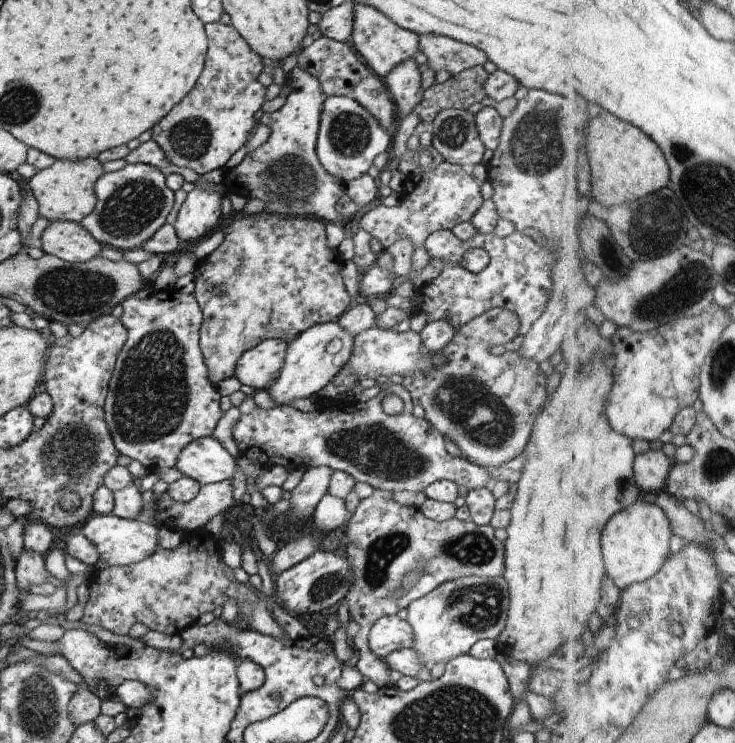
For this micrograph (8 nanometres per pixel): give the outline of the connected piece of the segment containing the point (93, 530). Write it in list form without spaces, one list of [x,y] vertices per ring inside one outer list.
[[[113,512],[106,515],[98,514],[84,523],[82,534],[96,546],[99,561],[111,566],[129,565],[148,558],[156,552],[158,545],[158,531],[160,527],[145,519],[125,519]]]

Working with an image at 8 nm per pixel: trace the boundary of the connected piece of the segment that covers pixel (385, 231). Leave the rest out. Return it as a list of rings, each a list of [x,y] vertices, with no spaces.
[[[444,161],[440,166],[428,172],[411,173],[403,183],[401,202],[396,208],[377,206],[364,214],[360,220],[360,228],[371,234],[382,244],[384,250],[398,240],[412,242],[414,249],[425,246],[430,233],[452,229],[456,224],[471,222],[472,216],[482,206],[481,184],[462,165]]]

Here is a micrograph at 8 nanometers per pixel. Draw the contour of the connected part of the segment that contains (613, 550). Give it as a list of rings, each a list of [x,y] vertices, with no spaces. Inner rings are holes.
[[[644,498],[634,502],[612,518],[604,534],[604,552],[610,576],[614,576],[616,584],[624,590],[654,578],[671,560],[675,536],[674,522],[660,504]]]

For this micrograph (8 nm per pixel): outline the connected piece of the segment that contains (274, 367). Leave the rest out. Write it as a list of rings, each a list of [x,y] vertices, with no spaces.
[[[278,338],[262,341],[240,356],[234,376],[240,384],[267,391],[282,372],[288,343]]]

